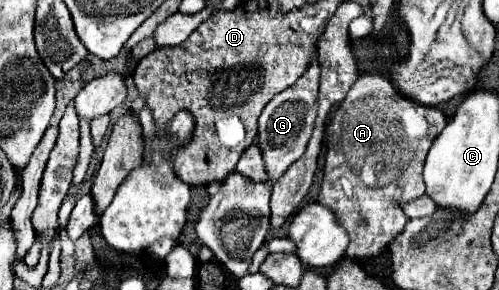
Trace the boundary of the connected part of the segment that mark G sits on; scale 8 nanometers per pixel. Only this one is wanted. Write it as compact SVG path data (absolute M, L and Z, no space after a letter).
M317 57L311 59L307 73L303 73L295 85L275 95L269 105L263 109L259 117L259 135L257 141L263 149L263 159L271 181L277 181L291 163L295 163L303 153L311 139L315 117L317 117L317 91L319 91L319 61Z

